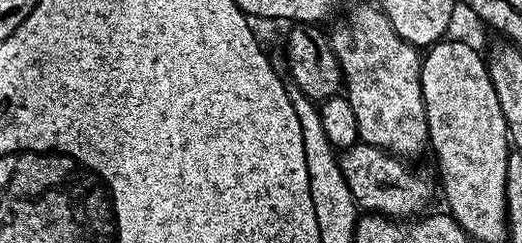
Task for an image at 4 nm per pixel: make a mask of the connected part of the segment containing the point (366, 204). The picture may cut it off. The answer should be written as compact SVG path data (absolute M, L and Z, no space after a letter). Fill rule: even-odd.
M355 143L344 149L339 160L343 178L355 198L358 209L369 214L380 214L398 220L417 218L426 211L433 200L435 184L425 176L420 176L413 168L408 168L400 156L392 156L370 144Z

